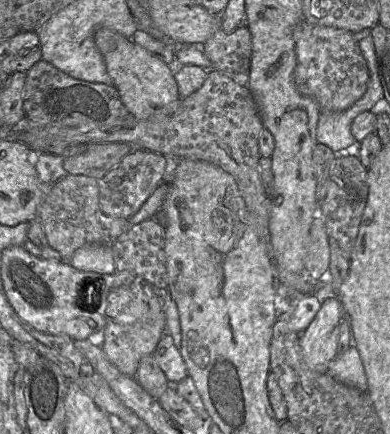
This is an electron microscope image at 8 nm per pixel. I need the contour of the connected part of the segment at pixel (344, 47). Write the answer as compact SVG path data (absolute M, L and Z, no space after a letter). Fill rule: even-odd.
M303 19L295 29L294 40L297 63L293 76L296 88L301 94L314 98L321 112L343 111L364 95L369 72L352 33L336 27L313 25Z

